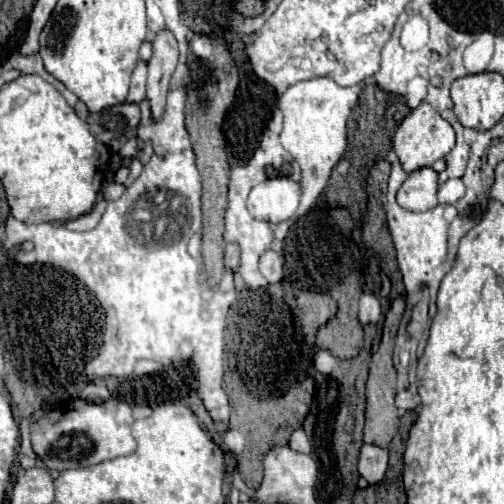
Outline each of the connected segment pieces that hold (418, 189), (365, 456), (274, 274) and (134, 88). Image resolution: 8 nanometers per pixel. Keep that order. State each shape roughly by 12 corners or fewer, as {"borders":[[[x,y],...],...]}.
{"borders":[[[412,171],[398,191],[400,207],[428,211],[438,205],[438,173]],[[376,445],[360,449],[358,473],[370,483],[382,481],[388,451]],[[274,251],[260,257],[260,271],[270,283],[284,279],[284,261]],[[132,83],[128,103],[146,99],[146,83]]]}

